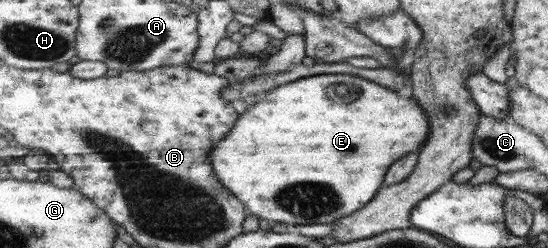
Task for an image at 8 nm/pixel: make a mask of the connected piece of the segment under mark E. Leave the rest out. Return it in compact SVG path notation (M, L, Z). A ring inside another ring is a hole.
M318 74L300 78L268 91L260 101L248 105L236 128L210 152L218 180L246 206L247 215L286 225L333 225L357 213L373 201L384 186L388 168L408 152L422 149L430 137L428 112L413 97L405 98L392 88L376 86L370 80L354 78L360 84L360 98L338 106L328 98L328 86L350 84L352 74Z

